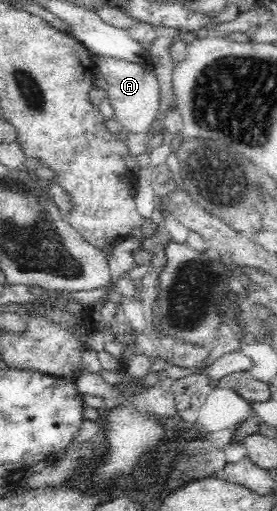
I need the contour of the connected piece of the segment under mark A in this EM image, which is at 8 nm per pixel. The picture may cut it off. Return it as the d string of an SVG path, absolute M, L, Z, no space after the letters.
M93 55L96 72L106 79L108 99L113 107L113 120L126 135L146 133L159 109L159 82L153 77L152 67L142 68L140 64L125 62L112 56Z

